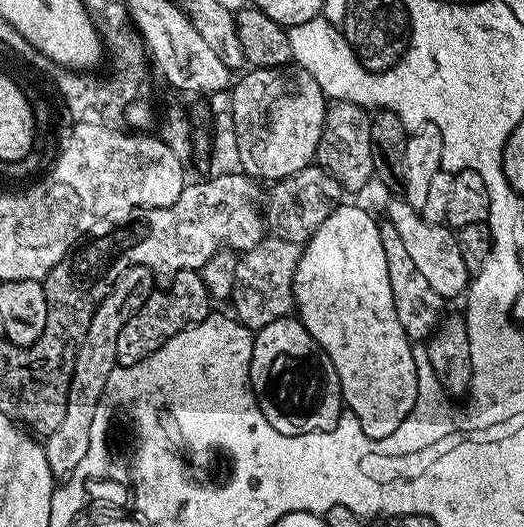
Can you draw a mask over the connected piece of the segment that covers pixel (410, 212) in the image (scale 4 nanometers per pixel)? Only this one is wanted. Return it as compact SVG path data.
M402 198L388 205L385 217L400 234L412 262L416 263L416 268L424 274L425 281L436 290L437 295L445 301L462 298L470 284L471 269L465 265L465 259L461 256L458 236L446 224L425 222L422 214Z

